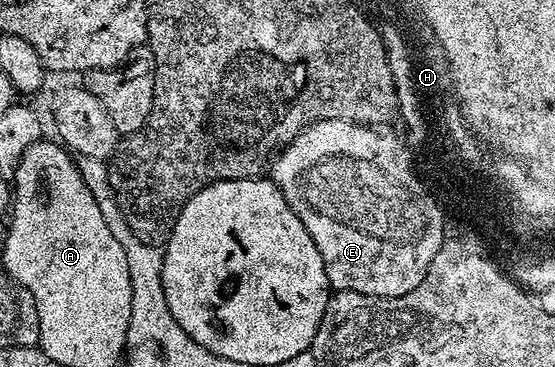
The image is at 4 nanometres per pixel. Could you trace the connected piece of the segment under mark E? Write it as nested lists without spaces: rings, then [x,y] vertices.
[[[320,120],[316,124],[309,124],[307,128],[303,128],[285,147],[288,149],[280,157],[277,155],[270,164],[272,183],[280,188],[280,193],[286,198],[286,202],[294,210],[294,214],[298,214],[302,226],[306,226],[310,238],[314,238],[314,246],[318,246],[318,254],[322,254],[324,259],[326,278],[329,285],[336,292],[357,292],[367,296],[401,296],[402,294],[410,294],[410,290],[414,290],[414,286],[418,282],[422,282],[422,278],[426,278],[430,262],[434,258],[434,254],[438,254],[438,250],[445,238],[445,224],[436,216],[431,214],[412,216],[414,189],[410,182],[410,173],[408,173],[408,156],[406,154],[408,148],[394,133],[388,131],[392,130],[377,130],[372,126],[351,124],[349,120]]]

